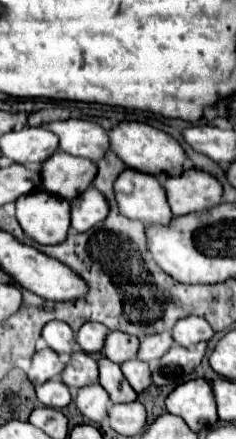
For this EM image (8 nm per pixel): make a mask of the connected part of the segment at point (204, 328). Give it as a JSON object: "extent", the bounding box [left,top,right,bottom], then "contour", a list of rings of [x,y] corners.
{"extent":[173,317,215,347],"contour":[[[185,317],[175,323],[173,339],[183,347],[195,347],[199,341],[209,341],[215,335],[211,325],[203,317]]]}

